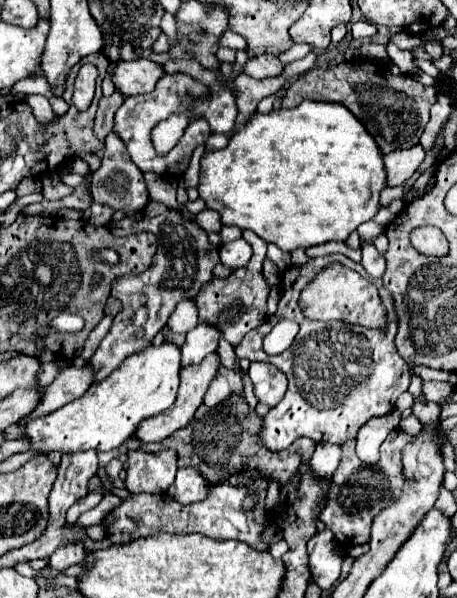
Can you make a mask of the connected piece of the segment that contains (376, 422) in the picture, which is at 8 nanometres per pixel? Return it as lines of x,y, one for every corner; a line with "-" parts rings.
392,410
380,418
368,420
356,436
356,454
364,464
376,464
380,460
380,446
386,440
386,436
398,428
402,414
398,410

